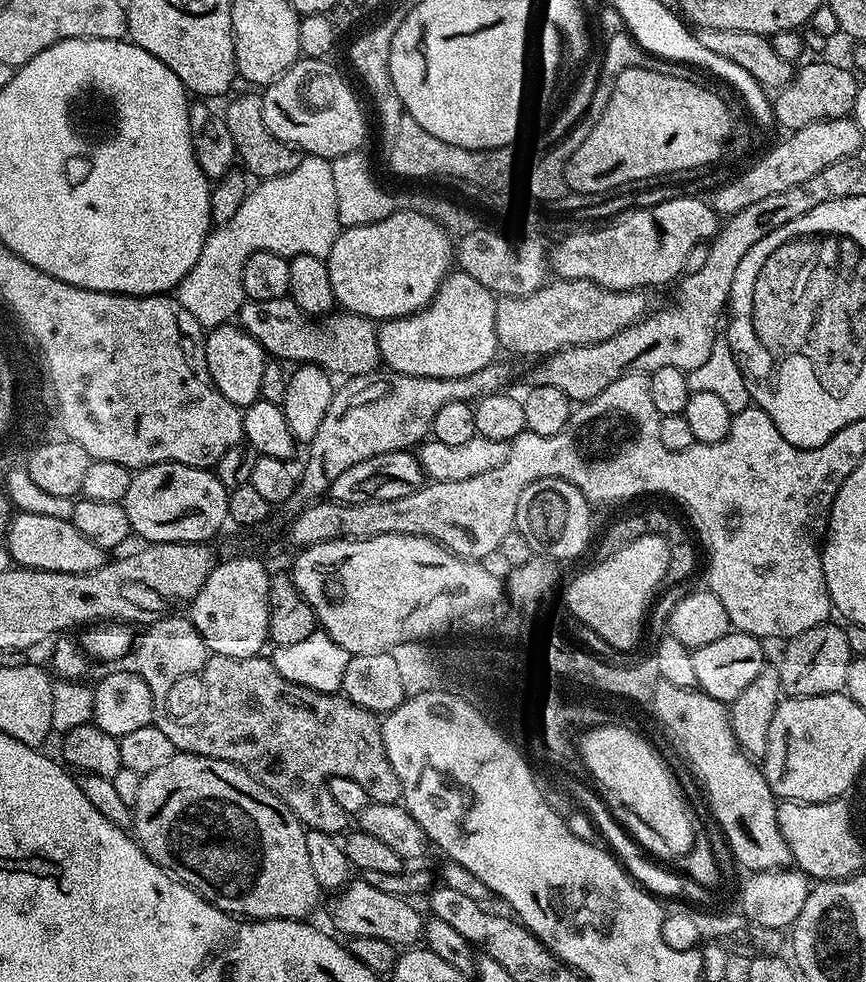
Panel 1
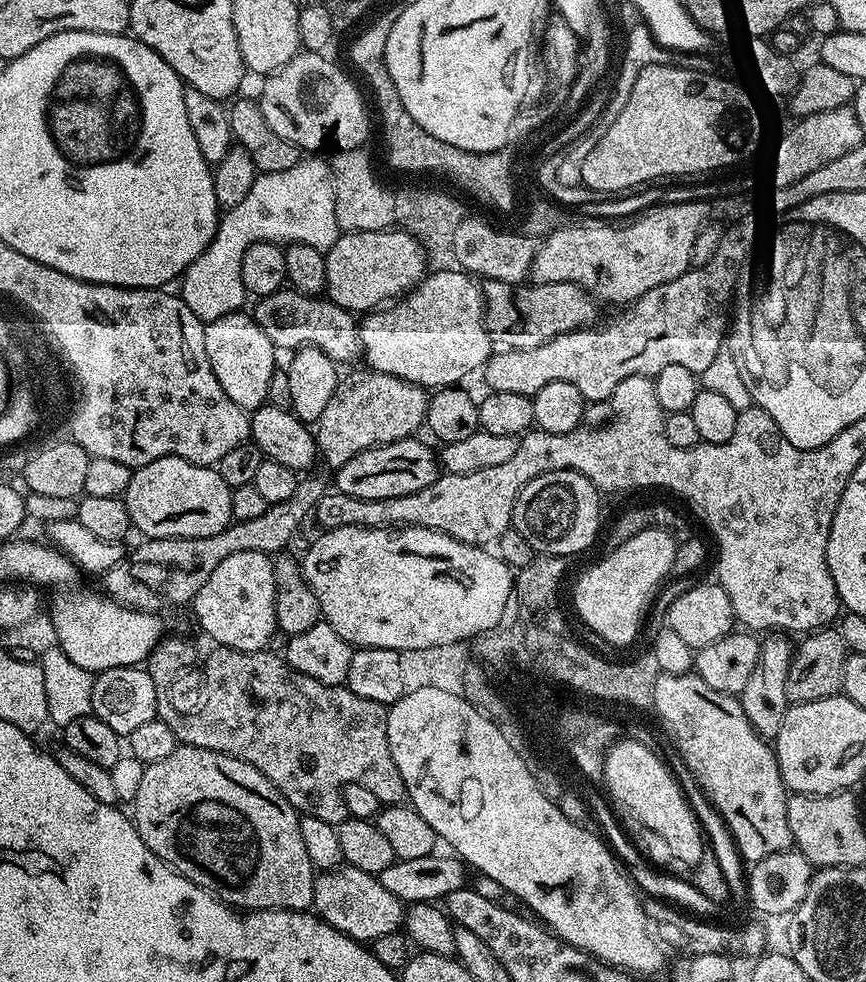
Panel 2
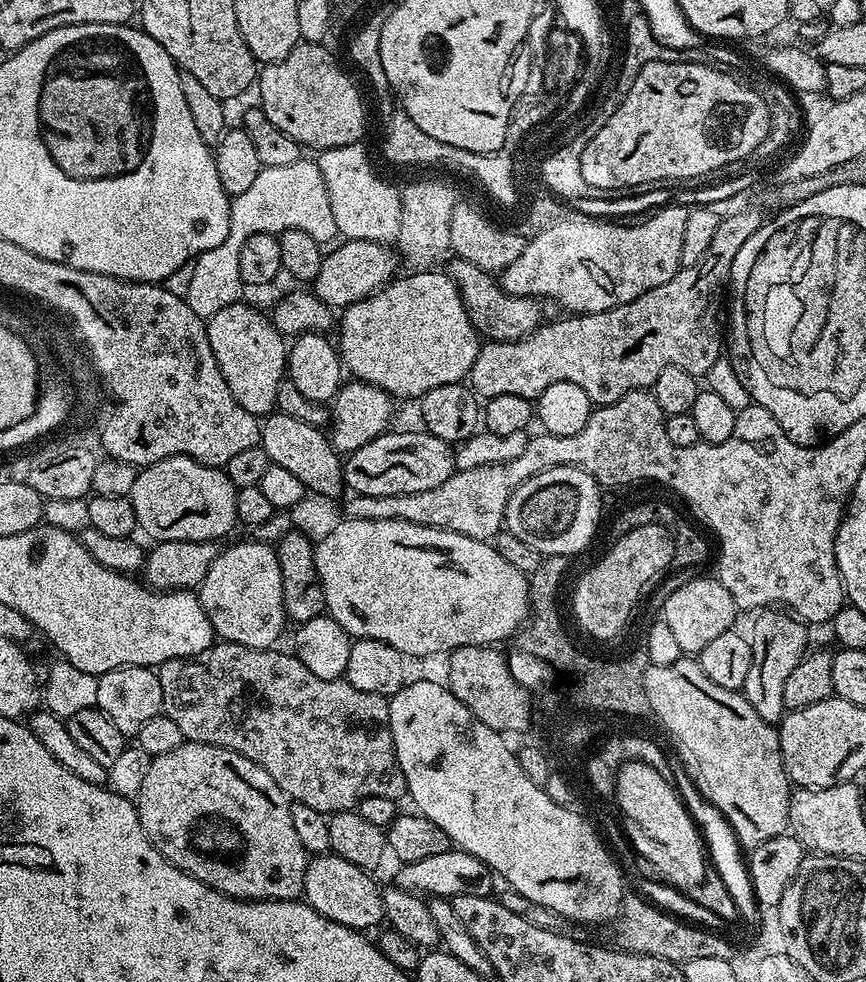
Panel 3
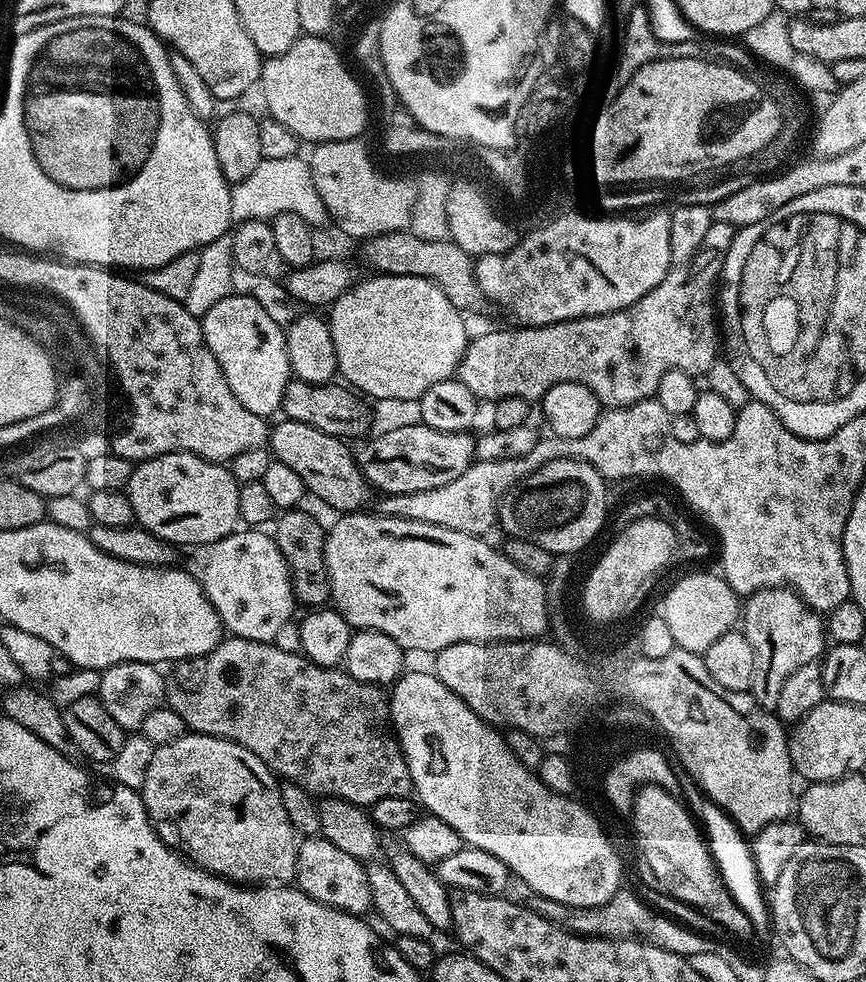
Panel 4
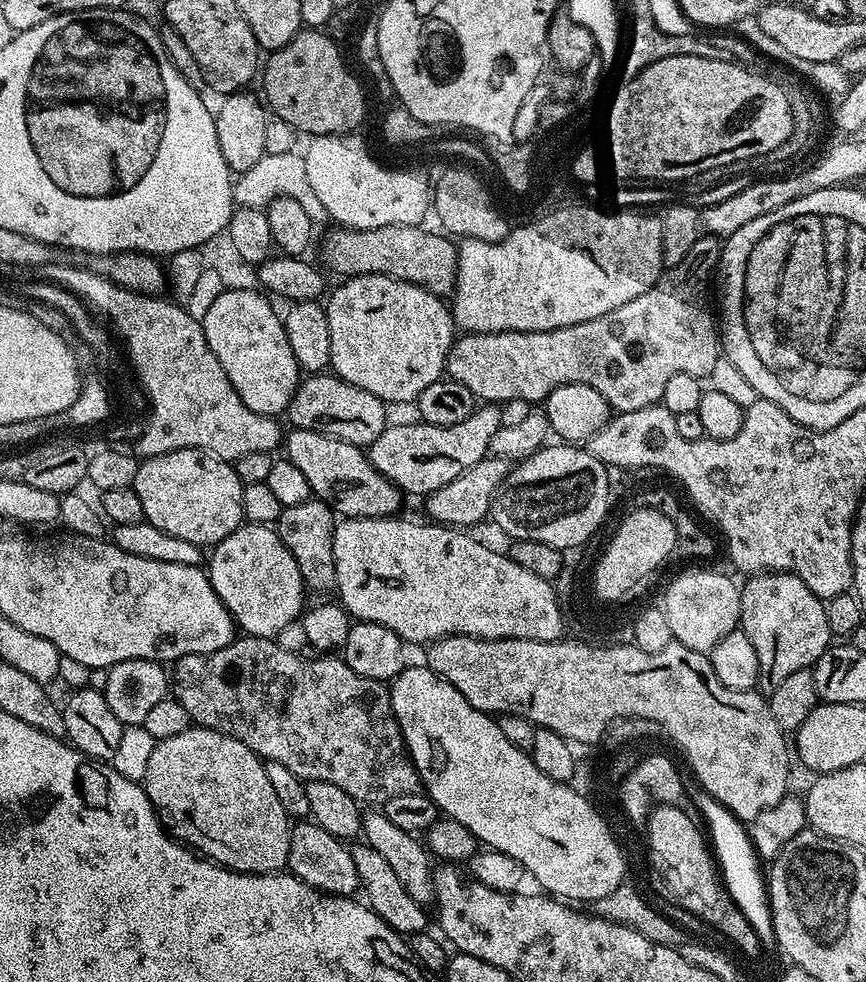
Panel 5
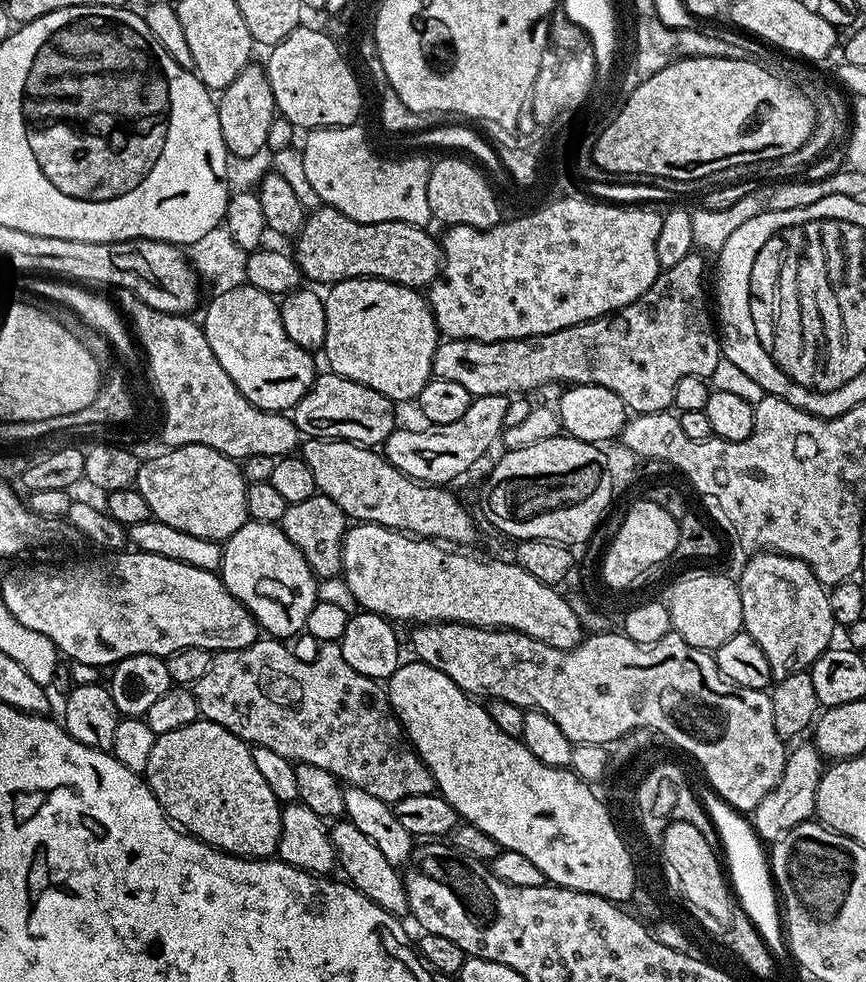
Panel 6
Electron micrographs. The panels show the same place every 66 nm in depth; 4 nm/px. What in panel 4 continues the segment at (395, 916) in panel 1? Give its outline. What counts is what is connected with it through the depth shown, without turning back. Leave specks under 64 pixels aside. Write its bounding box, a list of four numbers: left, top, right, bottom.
[295,835,372,917]

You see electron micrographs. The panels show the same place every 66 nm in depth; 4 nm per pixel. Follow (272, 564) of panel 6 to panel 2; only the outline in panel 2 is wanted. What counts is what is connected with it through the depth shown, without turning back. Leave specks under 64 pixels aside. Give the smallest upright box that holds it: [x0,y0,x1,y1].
[191,550,278,652]

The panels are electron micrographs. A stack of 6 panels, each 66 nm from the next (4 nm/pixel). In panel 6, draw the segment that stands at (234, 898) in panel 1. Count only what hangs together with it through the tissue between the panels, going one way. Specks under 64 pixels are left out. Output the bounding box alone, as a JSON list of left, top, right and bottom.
[142,718,282,860]

